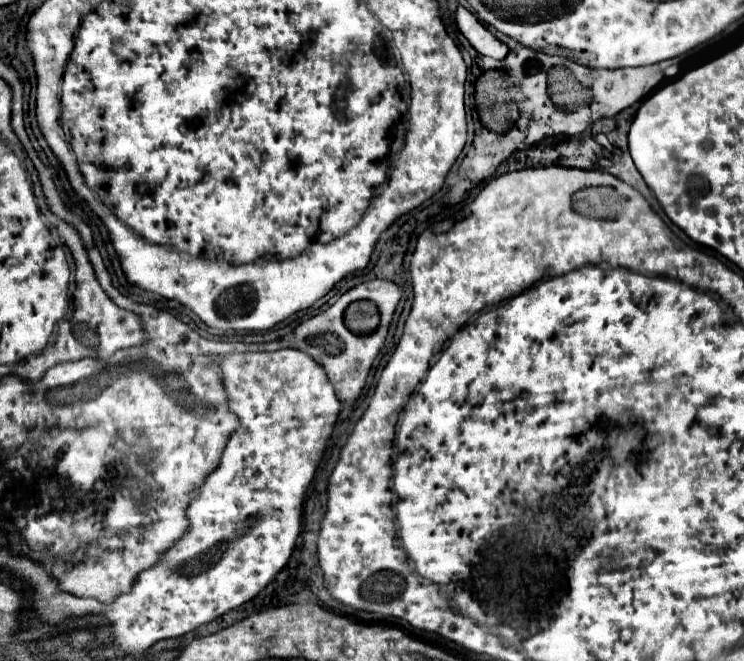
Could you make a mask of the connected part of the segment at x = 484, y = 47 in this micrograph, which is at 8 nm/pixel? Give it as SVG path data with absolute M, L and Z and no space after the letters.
M458 7L458 13L456 13L456 23L458 23L458 29L464 33L464 37L474 45L474 49L482 55L490 55L494 59L504 59L508 55L508 47L498 41L494 37L494 33L490 33L478 19L474 13L470 13L468 9L464 7Z

